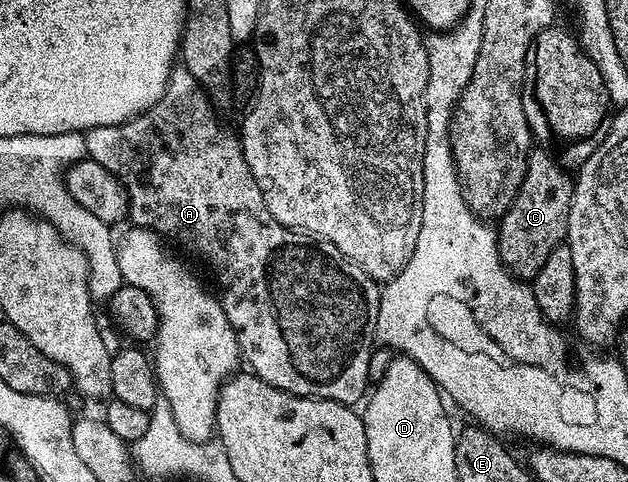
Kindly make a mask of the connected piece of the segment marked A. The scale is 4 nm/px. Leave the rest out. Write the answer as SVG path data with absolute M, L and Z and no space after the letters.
M172 68L171 77L167 80L167 88L163 90L161 99L157 103L153 103L153 107L149 107L138 117L132 117L130 121L120 122L119 125L106 125L86 130L87 157L101 163L101 167L105 167L105 171L109 171L119 178L127 191L130 220L135 220L132 222L138 228L154 229L164 239L170 239L172 242L174 242L173 240L180 241L181 244L196 249L215 268L215 273L219 276L219 285L223 288L223 293L221 292L223 310L235 332L242 360L246 364L247 361L251 364L248 365L250 372L265 383L298 397L320 397L342 405L358 406L358 401L360 400L360 404L364 400L369 389L367 376L373 372L371 357L373 346L376 344L375 324L379 310L380 286L360 265L354 265L345 254L337 251L337 247L333 243L316 239L297 229L286 229L284 225L277 223L277 219L273 219L273 215L269 215L269 207L265 207L265 199L257 187L257 179L253 179L253 171L249 171L249 163L245 163L240 138L236 134L234 137L229 130L222 129L219 126L219 117L215 113L218 113L216 106L211 104L210 97L197 83L197 79L193 79L193 75L189 75L187 69Z

